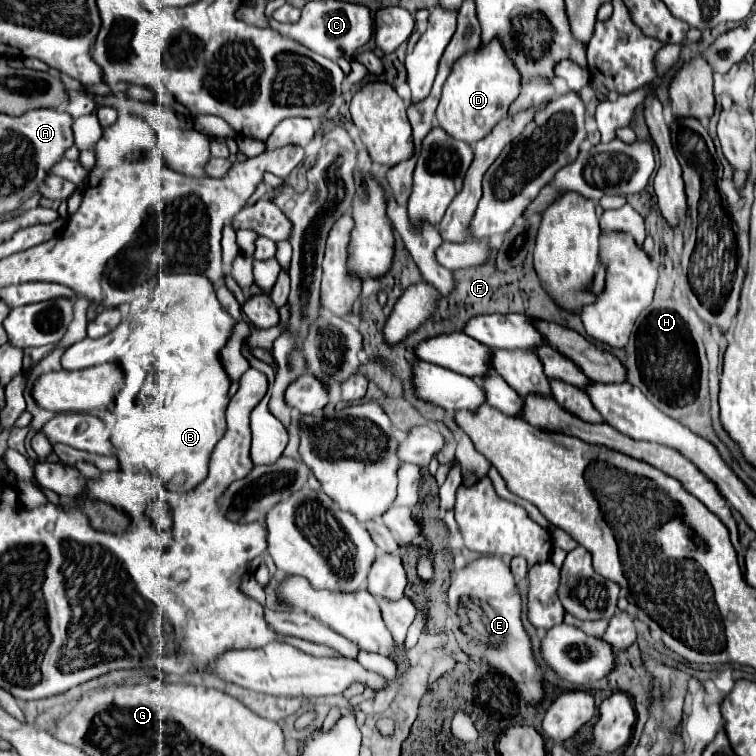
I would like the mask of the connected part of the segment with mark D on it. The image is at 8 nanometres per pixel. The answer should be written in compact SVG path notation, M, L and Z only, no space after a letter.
M492 40L490 44L460 56L442 88L442 98L436 110L438 124L452 138L474 146L508 114L510 104L520 94L520 82L522 76L516 72L516 64L508 58L500 40Z

